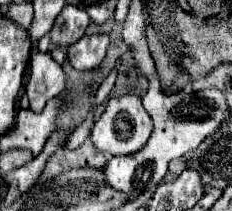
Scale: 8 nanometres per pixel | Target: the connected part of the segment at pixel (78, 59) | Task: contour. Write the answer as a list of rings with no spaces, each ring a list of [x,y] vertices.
[[[83,35],[77,43],[67,47],[67,61],[79,71],[93,71],[105,59],[109,35]]]

